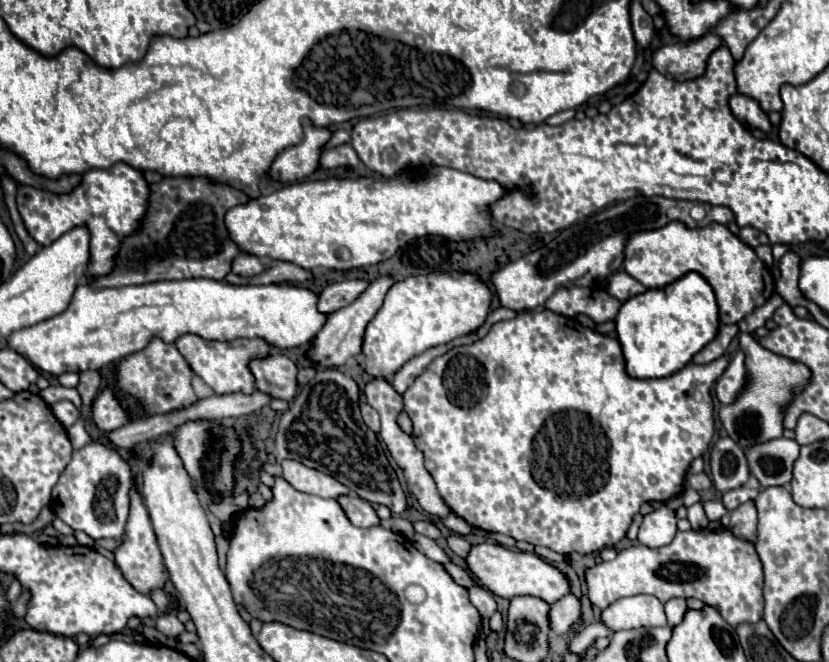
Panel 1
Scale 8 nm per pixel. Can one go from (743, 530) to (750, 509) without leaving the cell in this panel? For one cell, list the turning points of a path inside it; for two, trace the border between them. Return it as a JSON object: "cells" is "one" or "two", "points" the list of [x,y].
{"cells":"one","points":[[750,520]]}

